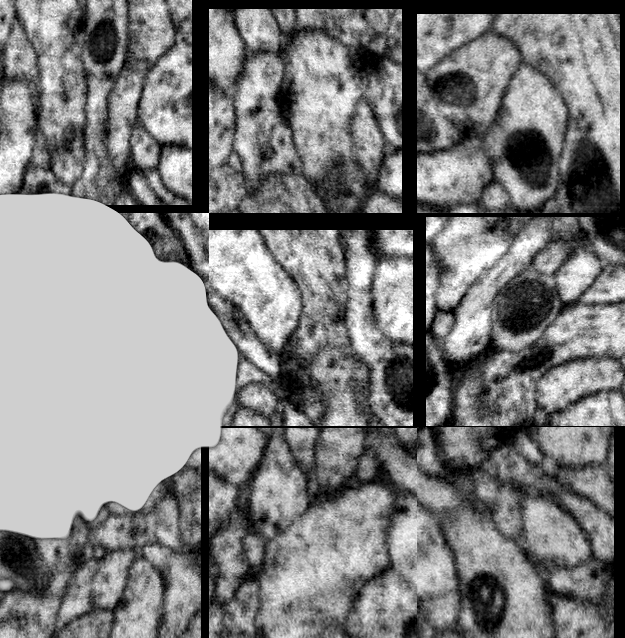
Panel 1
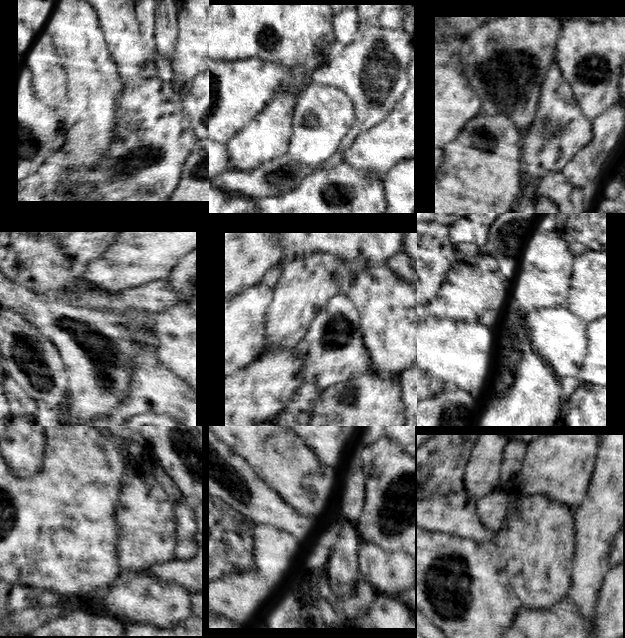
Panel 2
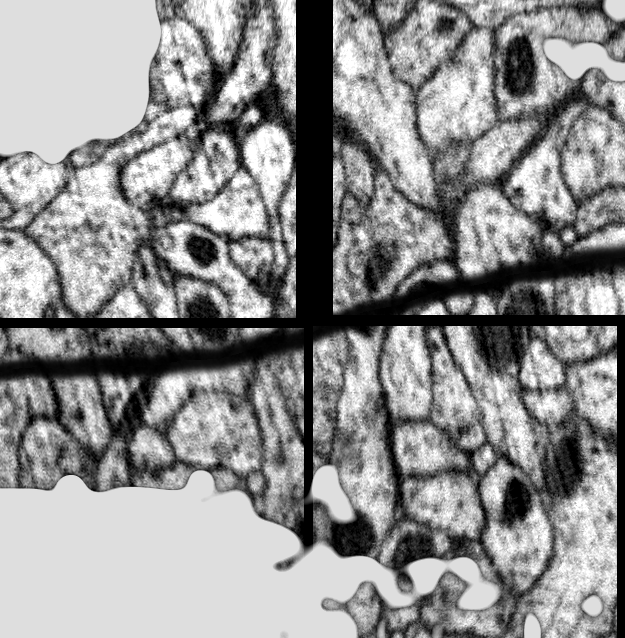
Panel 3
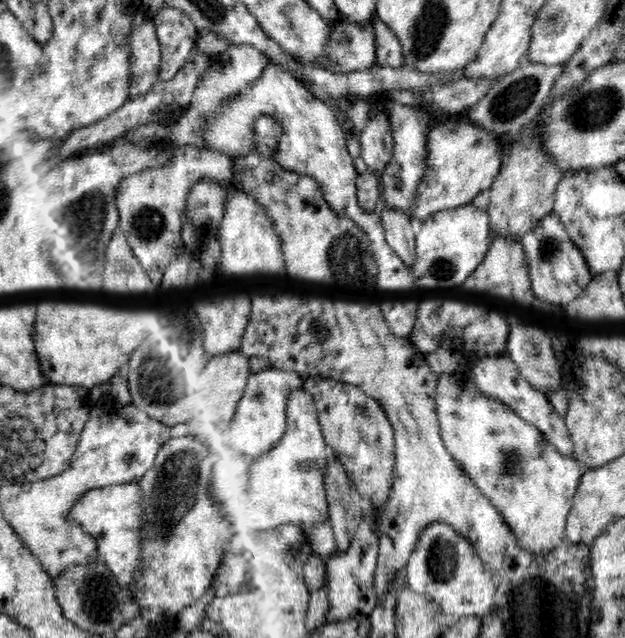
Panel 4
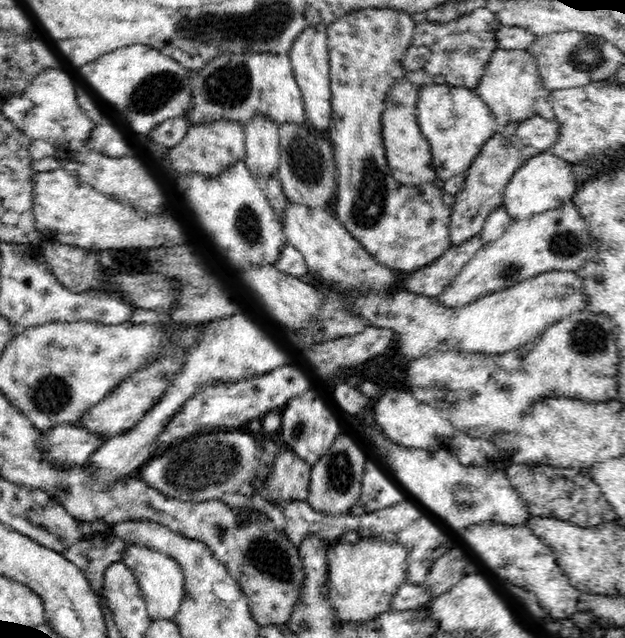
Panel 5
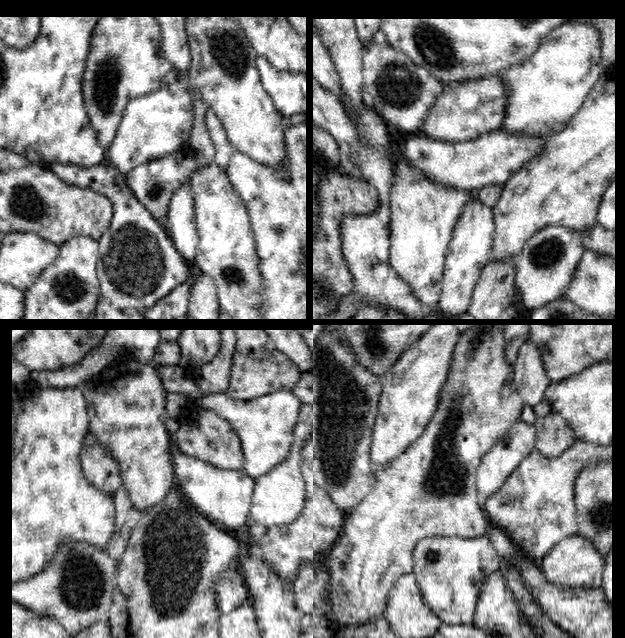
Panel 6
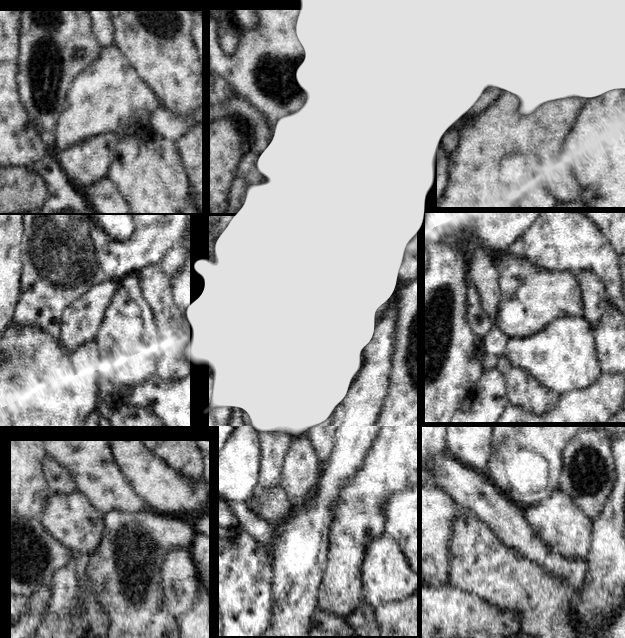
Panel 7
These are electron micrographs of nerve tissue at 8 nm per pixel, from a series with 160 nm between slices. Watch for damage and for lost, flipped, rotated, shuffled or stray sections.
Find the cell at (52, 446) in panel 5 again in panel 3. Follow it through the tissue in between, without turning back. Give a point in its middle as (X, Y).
(150, 447)

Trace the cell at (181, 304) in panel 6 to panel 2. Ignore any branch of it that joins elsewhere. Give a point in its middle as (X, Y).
(584, 166)

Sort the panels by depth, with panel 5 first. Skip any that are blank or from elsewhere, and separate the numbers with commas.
5, 1, 3, 7, 6, 2, 4

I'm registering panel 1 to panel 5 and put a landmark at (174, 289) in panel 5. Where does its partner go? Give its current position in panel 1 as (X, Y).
(270, 178)

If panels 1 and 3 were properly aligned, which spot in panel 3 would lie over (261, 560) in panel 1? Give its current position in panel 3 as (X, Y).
(270, 111)

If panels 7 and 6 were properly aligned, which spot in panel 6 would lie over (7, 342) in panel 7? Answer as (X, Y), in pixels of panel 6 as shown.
(100, 342)

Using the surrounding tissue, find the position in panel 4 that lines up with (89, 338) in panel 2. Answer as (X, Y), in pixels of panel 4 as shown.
(384, 424)

